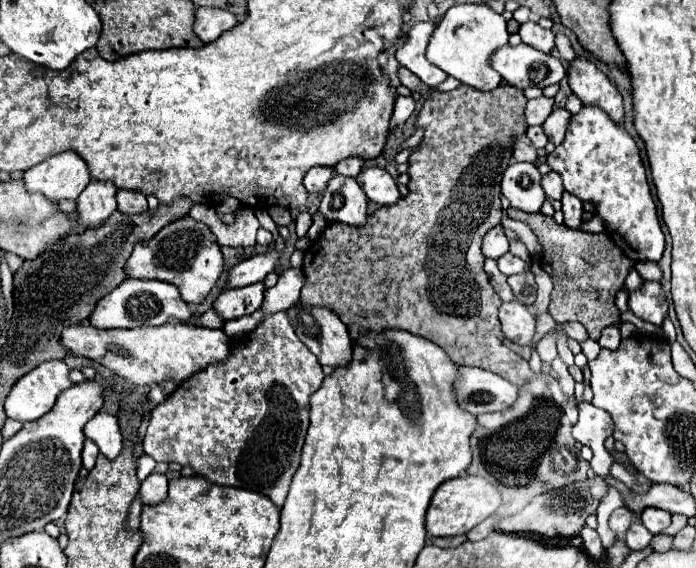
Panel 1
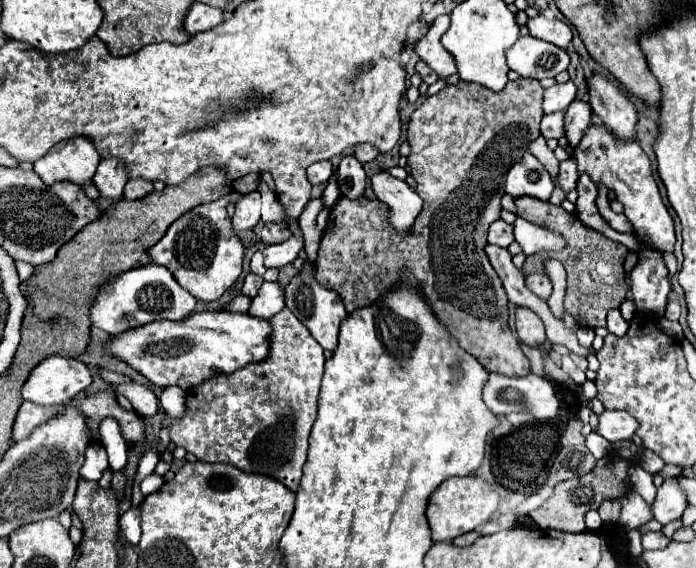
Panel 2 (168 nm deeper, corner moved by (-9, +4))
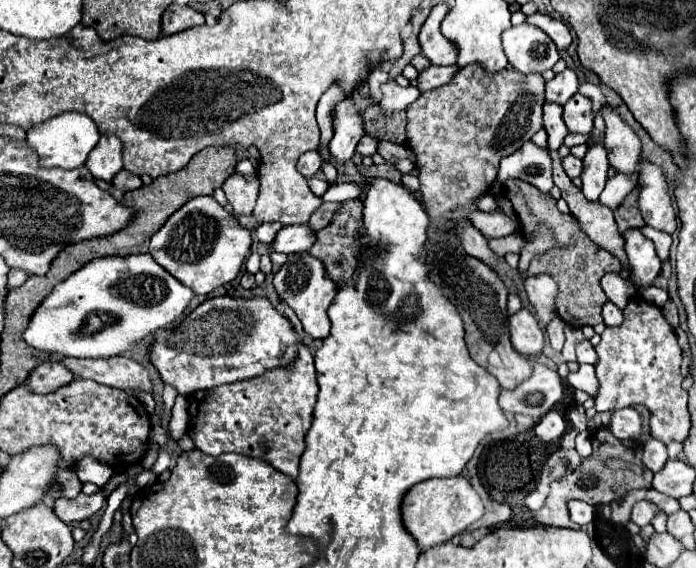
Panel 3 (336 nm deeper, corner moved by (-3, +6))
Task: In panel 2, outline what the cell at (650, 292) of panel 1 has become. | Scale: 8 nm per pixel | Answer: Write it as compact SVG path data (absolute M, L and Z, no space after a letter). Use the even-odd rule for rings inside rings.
M641 248L641 252L643 256L629 276L633 300L639 312L663 316L667 308L667 296L671 292L669 272L663 264L661 252L649 248Z

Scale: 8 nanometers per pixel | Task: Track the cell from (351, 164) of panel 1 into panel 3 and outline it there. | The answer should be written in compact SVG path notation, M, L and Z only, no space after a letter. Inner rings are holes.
M363 136L361 138L361 142L357 144L357 152L361 154L361 156L373 156L375 152L377 152L377 138L373 138L373 136Z

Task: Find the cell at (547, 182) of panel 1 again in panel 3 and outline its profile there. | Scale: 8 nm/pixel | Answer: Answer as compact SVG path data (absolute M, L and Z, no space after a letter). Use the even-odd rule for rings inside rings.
M569 154L567 158L563 158L563 168L565 168L569 178L577 178L581 174L581 170L583 170L583 162L581 162L581 158Z

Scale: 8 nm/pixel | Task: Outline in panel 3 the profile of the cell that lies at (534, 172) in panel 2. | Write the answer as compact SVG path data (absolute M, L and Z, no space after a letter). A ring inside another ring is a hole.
M531 140L525 142L515 154L509 154L501 160L497 180L503 184L509 178L525 180L537 186L541 192L549 192L553 188L549 150L533 144Z

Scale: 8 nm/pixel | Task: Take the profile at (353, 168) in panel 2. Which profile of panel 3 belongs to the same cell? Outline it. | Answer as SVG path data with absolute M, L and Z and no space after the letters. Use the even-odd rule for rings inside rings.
M345 98L333 108L333 138L329 142L329 152L339 160L347 162L355 154L357 142L365 136L363 118L351 98Z

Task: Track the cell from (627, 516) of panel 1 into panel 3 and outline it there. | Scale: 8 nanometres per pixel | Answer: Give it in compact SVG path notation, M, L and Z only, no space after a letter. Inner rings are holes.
M641 500L633 506L633 512L631 512L631 520L637 524L637 526L647 526L651 524L651 520L661 512L659 506L655 506L653 502L647 502L647 500Z

